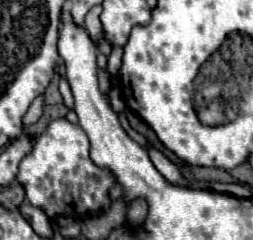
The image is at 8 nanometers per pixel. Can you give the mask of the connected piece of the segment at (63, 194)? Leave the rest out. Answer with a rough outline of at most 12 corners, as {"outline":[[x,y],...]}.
{"outline":[[54,119],[20,163],[26,199],[84,219],[108,207],[114,175],[88,137]]}

